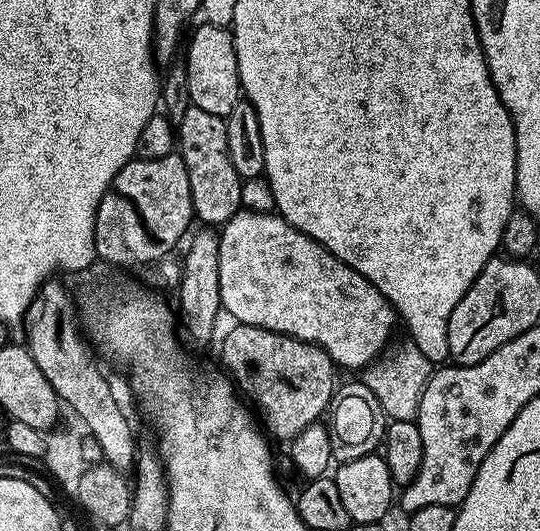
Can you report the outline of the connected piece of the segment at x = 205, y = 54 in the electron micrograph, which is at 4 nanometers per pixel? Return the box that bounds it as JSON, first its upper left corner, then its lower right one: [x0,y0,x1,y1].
[183,23,243,117]

